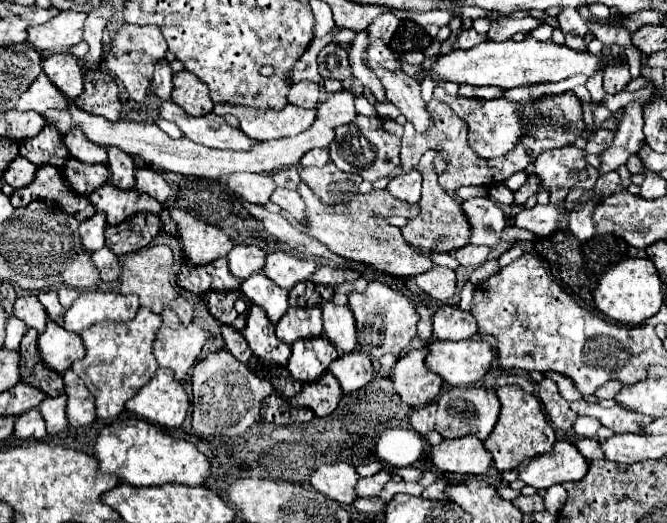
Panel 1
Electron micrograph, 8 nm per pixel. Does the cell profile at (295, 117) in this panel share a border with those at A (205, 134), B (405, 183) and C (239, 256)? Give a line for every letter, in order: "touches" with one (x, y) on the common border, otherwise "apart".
A: touches (246, 134)
B: apart
C: apart

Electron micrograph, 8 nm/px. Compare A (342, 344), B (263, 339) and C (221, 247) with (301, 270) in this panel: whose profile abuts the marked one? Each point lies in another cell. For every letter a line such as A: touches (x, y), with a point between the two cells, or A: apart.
A: apart
B: apart
C: apart

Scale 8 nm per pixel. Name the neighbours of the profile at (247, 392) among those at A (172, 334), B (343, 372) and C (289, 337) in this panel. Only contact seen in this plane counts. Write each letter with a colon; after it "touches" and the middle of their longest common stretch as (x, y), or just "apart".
A: touches (191, 370)
B: apart
C: apart

